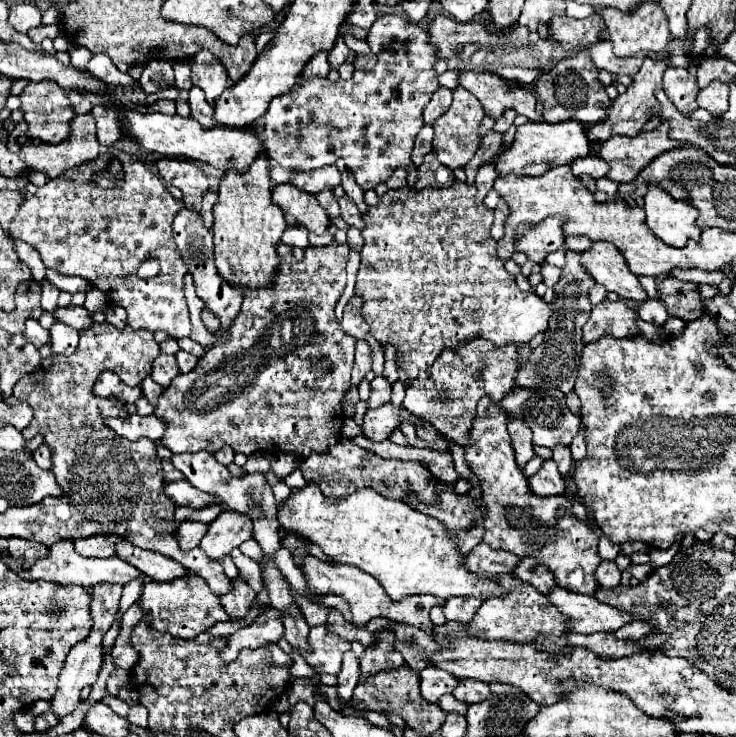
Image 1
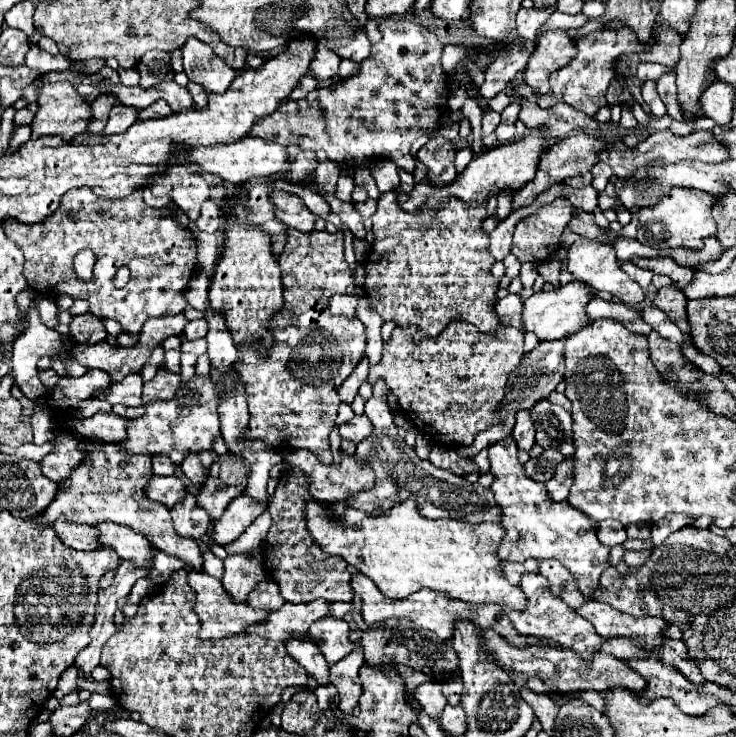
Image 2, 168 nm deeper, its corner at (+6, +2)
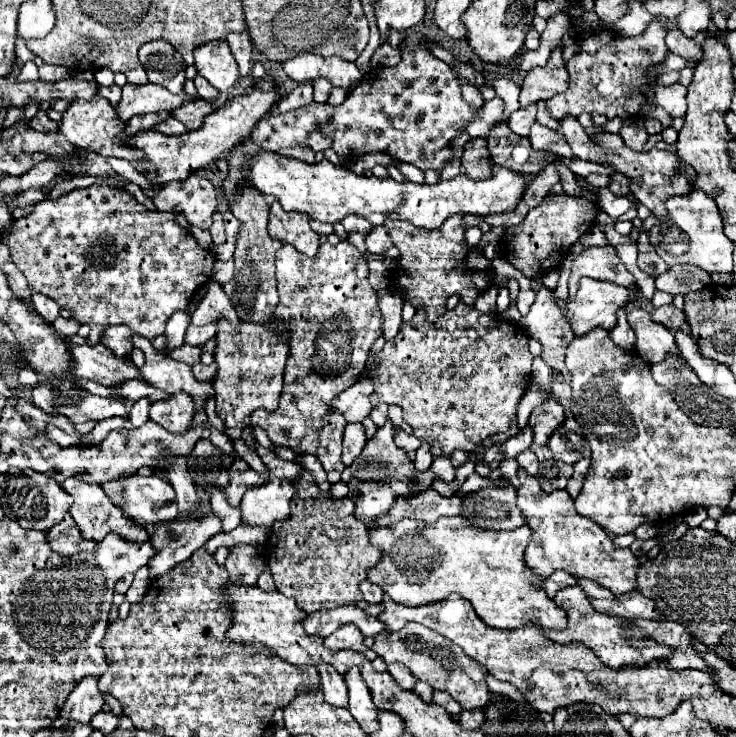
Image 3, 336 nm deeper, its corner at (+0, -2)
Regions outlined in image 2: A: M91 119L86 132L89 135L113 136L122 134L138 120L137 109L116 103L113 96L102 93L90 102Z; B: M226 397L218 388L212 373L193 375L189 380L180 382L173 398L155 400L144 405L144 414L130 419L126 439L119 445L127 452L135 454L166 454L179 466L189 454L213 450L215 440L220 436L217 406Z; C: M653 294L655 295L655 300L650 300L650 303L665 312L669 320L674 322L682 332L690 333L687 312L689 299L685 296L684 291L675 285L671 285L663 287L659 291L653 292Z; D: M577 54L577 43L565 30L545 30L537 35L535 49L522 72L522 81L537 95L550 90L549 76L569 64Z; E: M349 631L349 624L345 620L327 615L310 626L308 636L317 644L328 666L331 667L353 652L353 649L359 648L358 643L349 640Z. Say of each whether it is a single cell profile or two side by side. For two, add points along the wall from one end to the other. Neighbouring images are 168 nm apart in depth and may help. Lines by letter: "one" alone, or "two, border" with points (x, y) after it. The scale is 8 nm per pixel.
A: two, border (116, 103), (108, 111), (102, 129), (103, 133)
B: one
C: one
D: one
E: one

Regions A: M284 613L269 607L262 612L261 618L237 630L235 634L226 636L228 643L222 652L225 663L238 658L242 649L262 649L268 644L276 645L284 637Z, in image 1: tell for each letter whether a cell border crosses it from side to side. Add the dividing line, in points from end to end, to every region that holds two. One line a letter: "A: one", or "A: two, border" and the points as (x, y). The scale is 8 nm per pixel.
A: one

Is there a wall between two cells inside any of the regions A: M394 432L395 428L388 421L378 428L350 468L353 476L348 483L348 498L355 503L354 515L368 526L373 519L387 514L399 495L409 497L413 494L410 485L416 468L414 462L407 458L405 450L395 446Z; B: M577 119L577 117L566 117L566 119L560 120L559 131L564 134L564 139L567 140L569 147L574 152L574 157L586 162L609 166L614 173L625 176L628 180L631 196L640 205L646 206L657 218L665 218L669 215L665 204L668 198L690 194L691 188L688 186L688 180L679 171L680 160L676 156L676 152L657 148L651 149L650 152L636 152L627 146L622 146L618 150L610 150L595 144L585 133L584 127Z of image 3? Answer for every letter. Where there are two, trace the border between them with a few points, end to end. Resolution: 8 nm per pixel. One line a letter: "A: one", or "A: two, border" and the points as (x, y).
A: one
B: one

